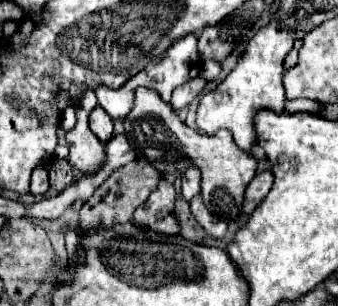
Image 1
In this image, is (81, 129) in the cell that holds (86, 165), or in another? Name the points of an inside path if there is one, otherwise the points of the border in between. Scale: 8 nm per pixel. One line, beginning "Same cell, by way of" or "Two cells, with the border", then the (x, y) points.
Same cell, by way of (85, 147)

